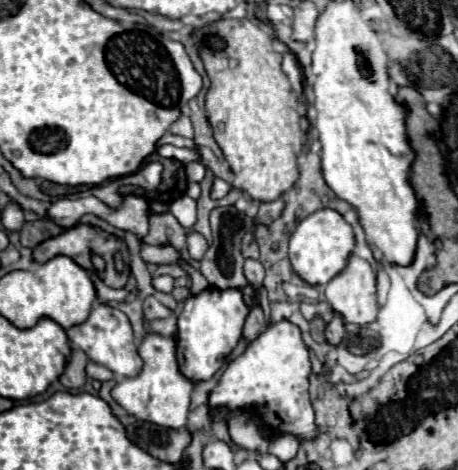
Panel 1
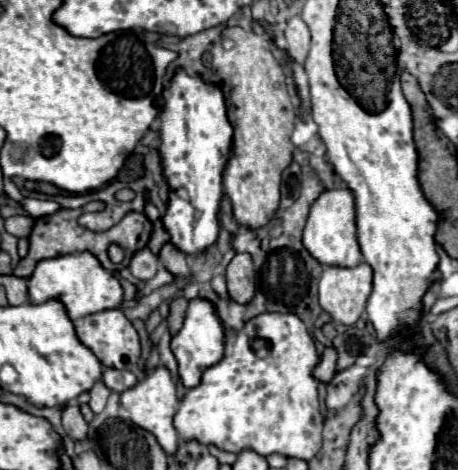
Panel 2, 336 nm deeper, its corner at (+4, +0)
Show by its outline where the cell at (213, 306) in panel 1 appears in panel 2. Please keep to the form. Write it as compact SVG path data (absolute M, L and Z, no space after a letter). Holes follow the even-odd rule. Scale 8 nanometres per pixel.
M191 299L189 309L183 321L181 331L171 339L171 351L179 363L179 377L185 387L197 387L201 381L201 375L211 365L219 363L225 351L225 333L223 323L213 311L213 305L205 299Z

